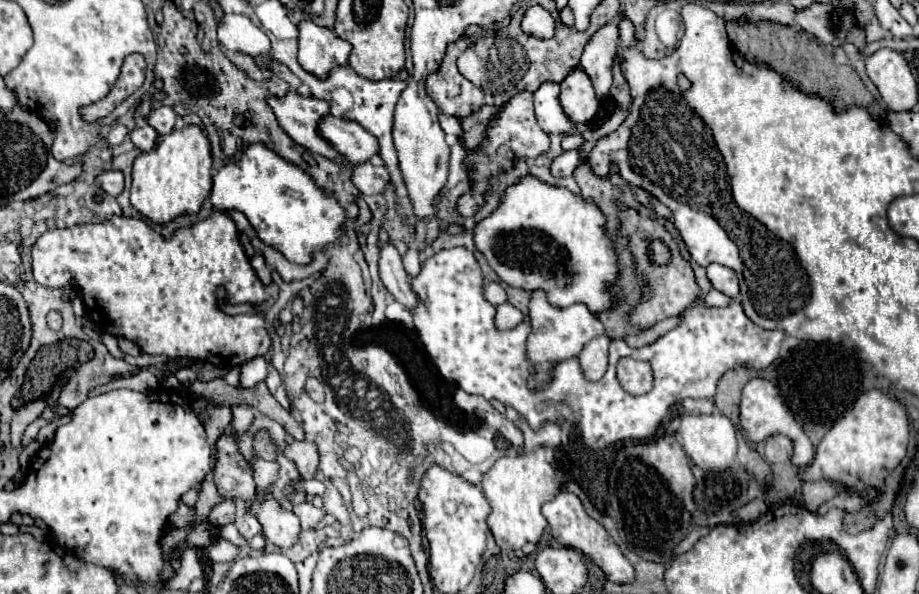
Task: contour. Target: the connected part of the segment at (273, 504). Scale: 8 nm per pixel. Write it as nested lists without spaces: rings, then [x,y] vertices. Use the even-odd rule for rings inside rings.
[[[265,499],[265,503],[255,503],[253,513],[259,517],[265,537],[281,549],[289,549],[299,541],[299,519],[291,513],[281,509],[275,499]]]

